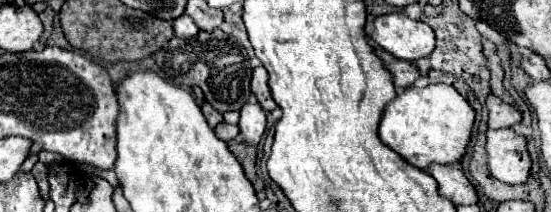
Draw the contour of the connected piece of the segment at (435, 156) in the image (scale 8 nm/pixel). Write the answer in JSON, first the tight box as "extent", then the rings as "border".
{"extent":[380,84,474,170],"border":[[[432,84],[426,88],[408,86],[400,90],[392,102],[386,104],[380,118],[380,140],[398,152],[412,166],[426,170],[432,162],[454,164],[462,158],[464,148],[470,140],[474,122],[472,106],[446,84]]]}

